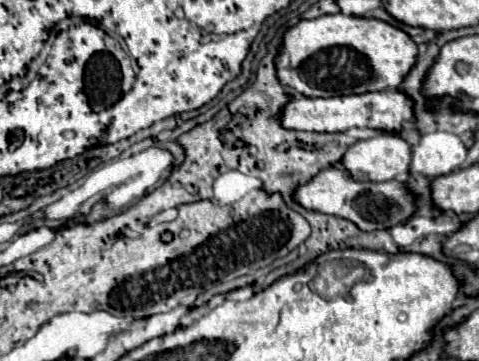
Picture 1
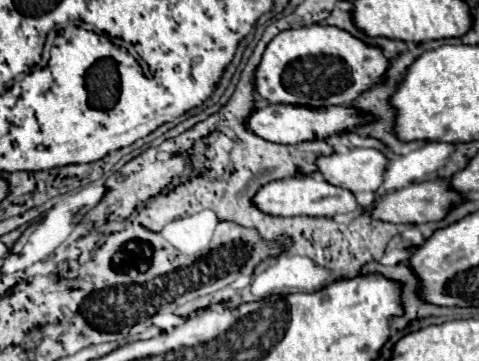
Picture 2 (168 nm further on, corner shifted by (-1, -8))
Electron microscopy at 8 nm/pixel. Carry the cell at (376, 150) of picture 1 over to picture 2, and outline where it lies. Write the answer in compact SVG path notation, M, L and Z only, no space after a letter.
M354 148L344 154L320 156L320 160L316 160L316 170L326 182L346 188L354 194L376 192L376 188L382 184L384 168L384 154L372 148Z

